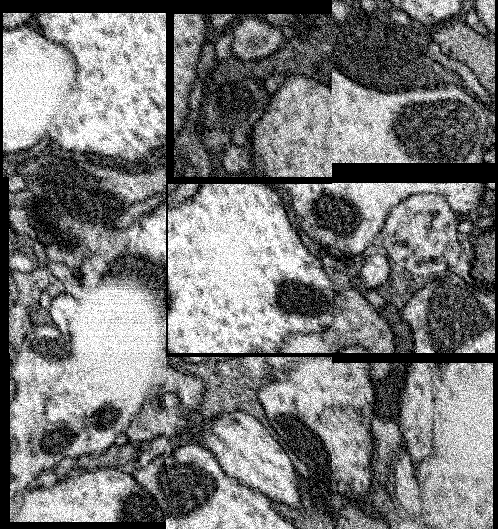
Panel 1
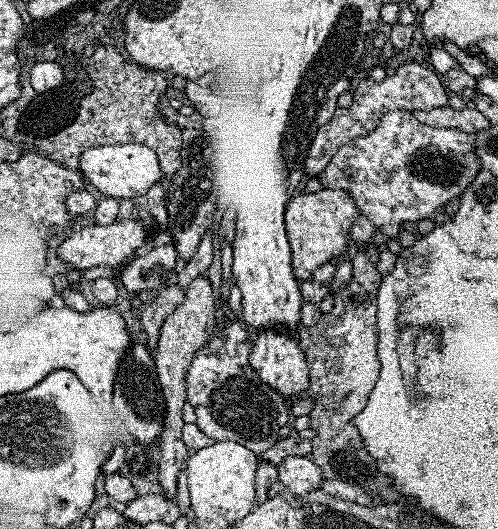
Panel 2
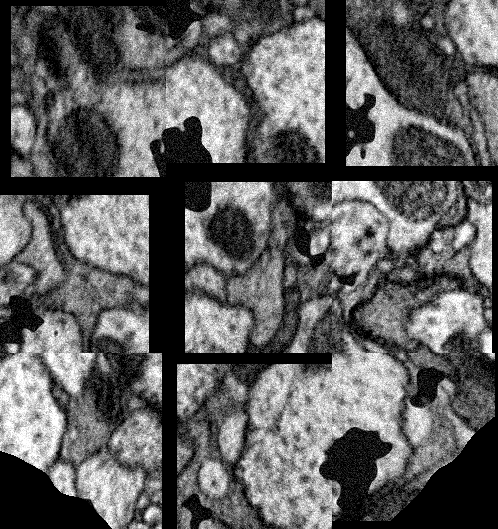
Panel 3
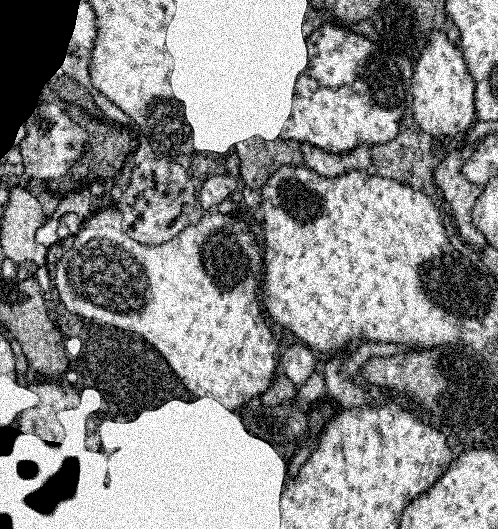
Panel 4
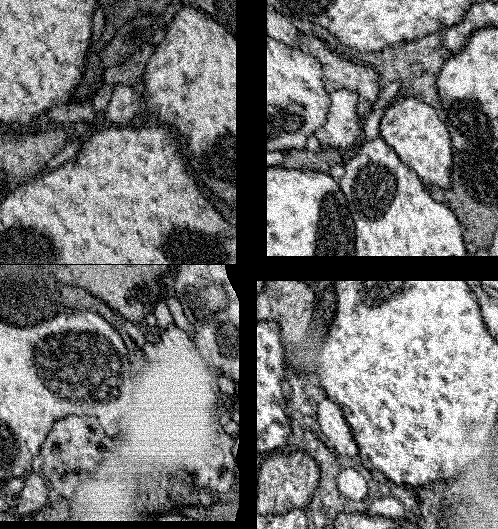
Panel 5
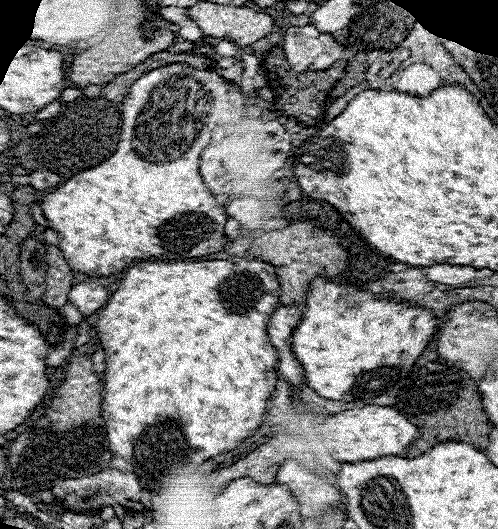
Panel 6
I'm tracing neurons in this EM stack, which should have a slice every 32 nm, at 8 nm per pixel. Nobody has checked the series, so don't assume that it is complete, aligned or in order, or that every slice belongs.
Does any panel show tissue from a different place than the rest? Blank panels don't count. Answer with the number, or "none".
2

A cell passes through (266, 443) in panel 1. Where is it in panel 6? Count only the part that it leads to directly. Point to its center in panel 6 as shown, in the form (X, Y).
(355, 433)

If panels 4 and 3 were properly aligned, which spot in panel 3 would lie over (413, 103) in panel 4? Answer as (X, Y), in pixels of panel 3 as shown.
(81, 341)

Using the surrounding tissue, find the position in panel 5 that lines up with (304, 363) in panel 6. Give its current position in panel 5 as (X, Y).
(465, 45)

